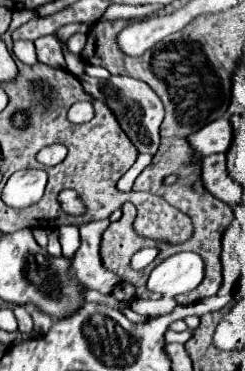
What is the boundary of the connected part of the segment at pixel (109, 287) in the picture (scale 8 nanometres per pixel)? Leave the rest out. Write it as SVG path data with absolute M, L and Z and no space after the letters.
M109 219L81 225L79 227L81 247L77 249L77 253L75 253L73 261L71 261L71 269L75 271L77 281L81 285L89 287L89 289L97 289L103 295L109 295L121 283L121 279L117 275L113 275L101 263L101 253L99 253L101 235L109 225L111 225Z

